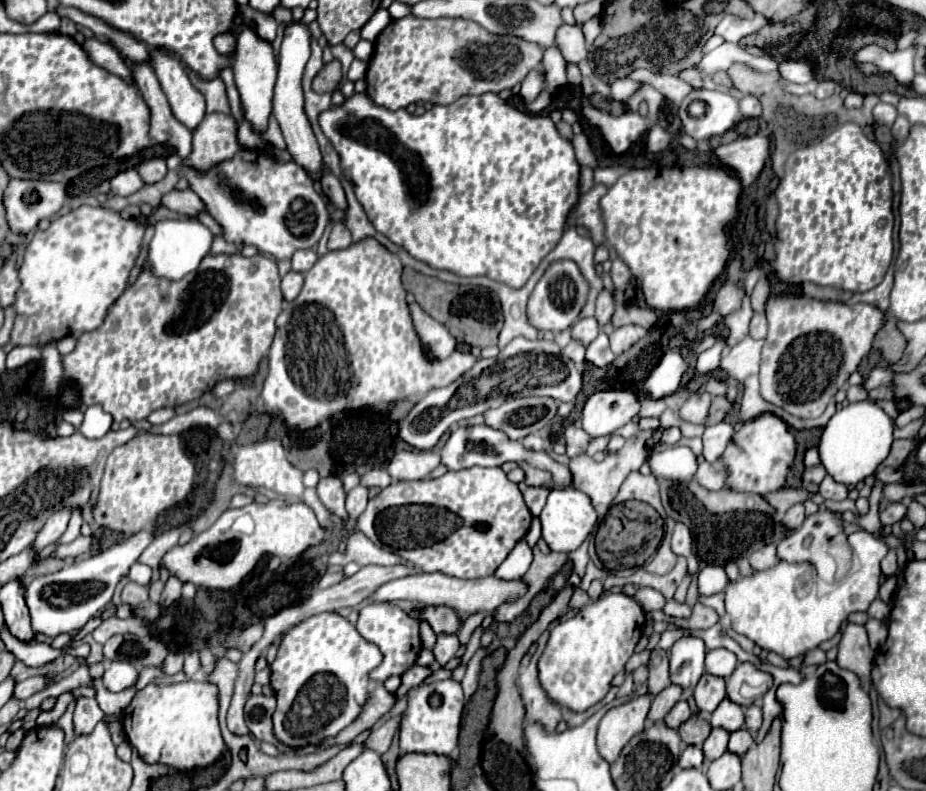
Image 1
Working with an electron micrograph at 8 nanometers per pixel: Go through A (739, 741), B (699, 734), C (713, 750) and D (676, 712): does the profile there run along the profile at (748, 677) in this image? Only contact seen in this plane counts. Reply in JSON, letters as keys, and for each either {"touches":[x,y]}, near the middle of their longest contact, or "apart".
{"A":"apart","B":"apart","C":"apart","D":"apart"}

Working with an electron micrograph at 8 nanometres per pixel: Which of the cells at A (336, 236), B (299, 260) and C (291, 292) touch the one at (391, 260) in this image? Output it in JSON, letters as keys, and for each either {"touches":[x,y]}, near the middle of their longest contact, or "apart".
{"A":{"touches":[342,249]},"B":{"touches":[312,266]},"C":{"touches":[300,290]}}

